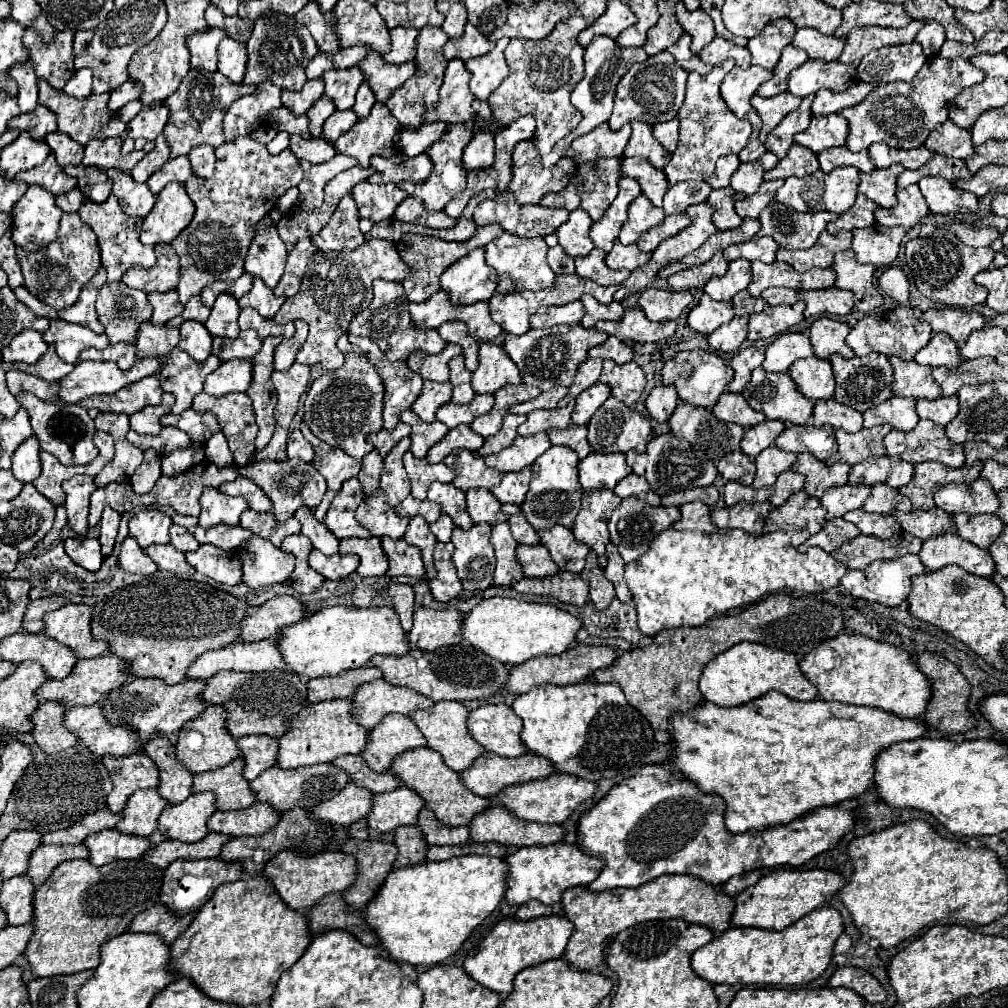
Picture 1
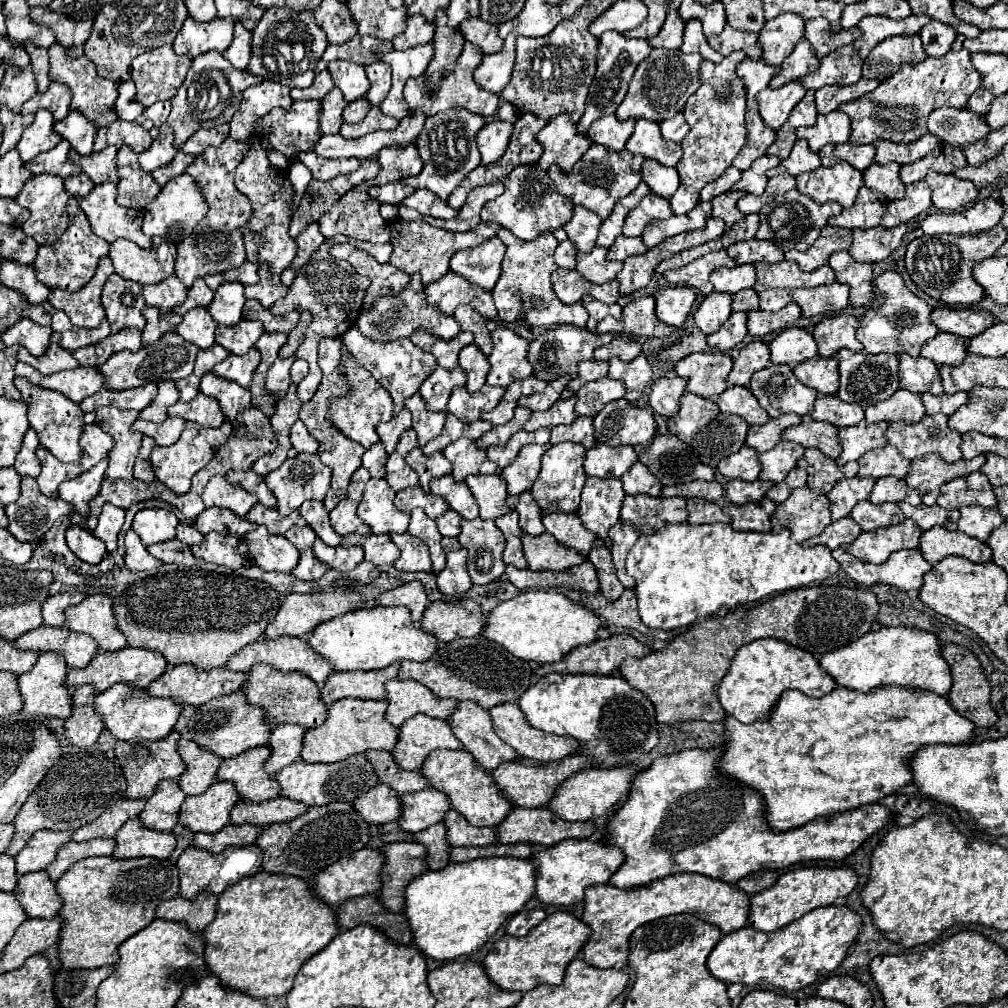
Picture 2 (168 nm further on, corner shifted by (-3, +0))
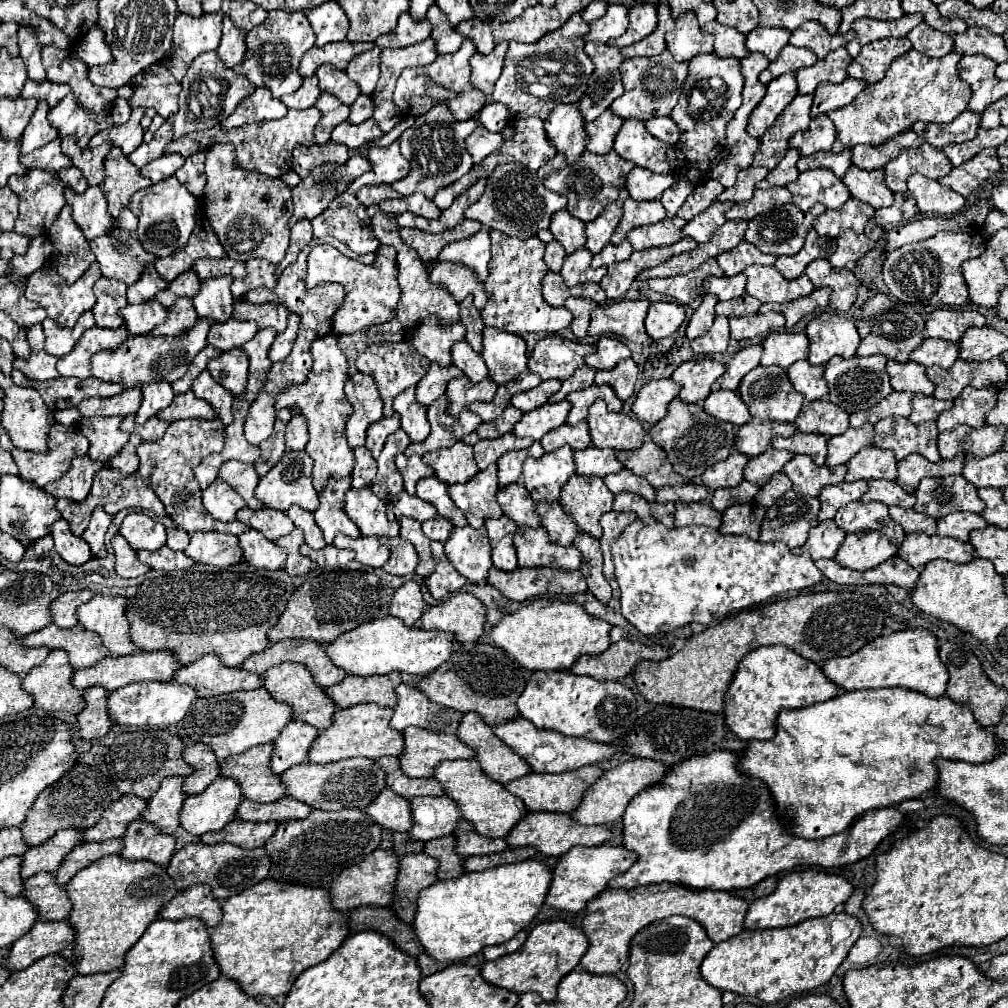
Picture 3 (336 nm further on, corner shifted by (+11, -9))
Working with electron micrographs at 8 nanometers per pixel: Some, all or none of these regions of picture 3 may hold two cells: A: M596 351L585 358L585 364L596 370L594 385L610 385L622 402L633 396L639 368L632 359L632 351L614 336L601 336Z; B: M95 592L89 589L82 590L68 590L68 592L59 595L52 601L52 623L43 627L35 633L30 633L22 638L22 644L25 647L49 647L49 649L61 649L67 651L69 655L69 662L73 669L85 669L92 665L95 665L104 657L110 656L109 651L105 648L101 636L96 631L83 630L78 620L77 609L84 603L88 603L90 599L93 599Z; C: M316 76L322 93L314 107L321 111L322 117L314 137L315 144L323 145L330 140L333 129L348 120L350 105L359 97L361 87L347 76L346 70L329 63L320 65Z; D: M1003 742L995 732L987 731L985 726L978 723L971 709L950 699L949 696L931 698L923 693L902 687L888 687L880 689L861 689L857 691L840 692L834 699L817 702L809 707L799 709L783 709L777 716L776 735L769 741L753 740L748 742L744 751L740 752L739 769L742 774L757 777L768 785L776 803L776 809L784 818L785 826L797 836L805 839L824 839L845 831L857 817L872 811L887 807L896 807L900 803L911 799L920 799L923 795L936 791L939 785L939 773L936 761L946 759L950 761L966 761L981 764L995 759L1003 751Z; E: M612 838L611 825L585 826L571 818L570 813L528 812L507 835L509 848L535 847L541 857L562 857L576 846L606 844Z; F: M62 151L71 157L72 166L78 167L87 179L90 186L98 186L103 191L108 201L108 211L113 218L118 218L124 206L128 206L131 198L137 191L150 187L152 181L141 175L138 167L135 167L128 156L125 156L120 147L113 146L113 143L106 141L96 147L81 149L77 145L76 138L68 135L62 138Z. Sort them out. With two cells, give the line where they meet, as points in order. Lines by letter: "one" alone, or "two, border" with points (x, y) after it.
A: two, border (631, 358), (623, 358), (611, 368), (596, 370)
B: two, border (52, 622), (62, 628), (70, 628), (77, 624)
C: two, border (322, 92), (330, 92), (343, 103), (349, 105)
D: one
E: one
F: two, border (114, 146), (104, 155), (102, 164), (103, 177), (99, 185)

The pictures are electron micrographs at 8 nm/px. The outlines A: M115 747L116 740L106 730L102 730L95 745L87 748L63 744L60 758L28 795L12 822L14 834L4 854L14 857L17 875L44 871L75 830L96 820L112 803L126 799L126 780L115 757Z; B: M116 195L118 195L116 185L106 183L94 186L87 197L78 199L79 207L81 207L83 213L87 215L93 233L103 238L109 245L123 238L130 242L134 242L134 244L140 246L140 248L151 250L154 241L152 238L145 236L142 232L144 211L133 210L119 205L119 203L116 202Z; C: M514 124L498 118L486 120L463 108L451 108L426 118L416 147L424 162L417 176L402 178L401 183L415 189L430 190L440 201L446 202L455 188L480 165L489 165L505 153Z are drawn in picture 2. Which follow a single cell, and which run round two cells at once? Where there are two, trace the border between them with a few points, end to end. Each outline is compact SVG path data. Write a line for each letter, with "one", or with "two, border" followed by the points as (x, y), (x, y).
A: two, border (73, 831), (45, 828), (36, 830), (14, 857)
B: one
C: two, border (487, 120), (476, 131), (474, 138), (482, 164)

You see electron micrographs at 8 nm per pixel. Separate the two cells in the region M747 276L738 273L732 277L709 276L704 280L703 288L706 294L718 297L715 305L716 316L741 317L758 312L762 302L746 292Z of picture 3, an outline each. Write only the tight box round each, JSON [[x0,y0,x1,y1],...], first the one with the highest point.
[[703,273,747,301],[715,292,762,318]]

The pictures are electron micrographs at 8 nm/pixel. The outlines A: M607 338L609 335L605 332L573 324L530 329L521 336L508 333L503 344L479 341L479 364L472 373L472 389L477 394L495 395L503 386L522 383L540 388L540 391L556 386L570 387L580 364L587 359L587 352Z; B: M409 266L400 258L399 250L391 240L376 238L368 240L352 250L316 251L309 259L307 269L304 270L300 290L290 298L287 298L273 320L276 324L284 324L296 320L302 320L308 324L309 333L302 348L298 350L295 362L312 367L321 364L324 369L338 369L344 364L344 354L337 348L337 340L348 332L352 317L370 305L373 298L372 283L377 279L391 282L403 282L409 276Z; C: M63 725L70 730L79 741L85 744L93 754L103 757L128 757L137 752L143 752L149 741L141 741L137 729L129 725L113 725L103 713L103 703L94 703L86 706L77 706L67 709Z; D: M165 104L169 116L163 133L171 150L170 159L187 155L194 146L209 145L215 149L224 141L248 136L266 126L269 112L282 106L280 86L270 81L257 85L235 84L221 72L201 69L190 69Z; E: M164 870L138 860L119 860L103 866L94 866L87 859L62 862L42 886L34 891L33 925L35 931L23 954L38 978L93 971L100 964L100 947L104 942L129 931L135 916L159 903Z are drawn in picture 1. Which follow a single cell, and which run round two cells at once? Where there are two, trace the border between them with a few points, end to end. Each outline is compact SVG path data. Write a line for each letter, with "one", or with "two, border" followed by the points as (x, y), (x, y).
A: two, border (503, 344), (504, 351), (517, 368), (523, 382)
B: one
C: one
D: two, border (255, 85), (250, 93), (238, 97), (225, 111), (222, 121), (222, 132), (225, 140)
E: one

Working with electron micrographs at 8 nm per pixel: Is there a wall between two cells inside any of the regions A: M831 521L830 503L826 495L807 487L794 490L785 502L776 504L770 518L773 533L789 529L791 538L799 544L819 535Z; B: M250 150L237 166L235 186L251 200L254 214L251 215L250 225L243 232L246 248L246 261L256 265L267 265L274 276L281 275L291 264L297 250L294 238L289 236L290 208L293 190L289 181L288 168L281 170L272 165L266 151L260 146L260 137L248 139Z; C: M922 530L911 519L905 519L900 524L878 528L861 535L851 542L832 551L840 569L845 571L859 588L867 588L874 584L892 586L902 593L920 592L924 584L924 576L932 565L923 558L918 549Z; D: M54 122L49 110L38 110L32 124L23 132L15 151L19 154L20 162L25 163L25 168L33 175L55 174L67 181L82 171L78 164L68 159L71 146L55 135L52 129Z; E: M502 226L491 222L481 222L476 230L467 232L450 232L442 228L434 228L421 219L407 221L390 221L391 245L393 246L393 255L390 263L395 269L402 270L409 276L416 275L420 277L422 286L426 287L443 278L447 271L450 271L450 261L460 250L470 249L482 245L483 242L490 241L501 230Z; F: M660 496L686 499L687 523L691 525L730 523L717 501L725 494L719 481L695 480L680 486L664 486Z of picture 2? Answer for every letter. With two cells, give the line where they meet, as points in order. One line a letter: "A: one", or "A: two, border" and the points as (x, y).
A: one
B: one
C: two, border (841, 547), (867, 563), (881, 563), (898, 549), (917, 549)
D: two, border (61, 141), (50, 149), (38, 153), (25, 163)
E: one
F: two, border (686, 499), (704, 497), (716, 503)

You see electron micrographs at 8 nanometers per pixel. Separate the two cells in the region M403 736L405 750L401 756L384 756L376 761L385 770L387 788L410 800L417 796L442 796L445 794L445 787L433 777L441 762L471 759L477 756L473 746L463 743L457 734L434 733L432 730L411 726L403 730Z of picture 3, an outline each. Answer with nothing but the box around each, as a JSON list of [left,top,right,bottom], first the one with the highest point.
[[398,726,477,777],[376,756,445,800]]

